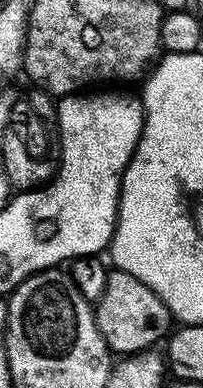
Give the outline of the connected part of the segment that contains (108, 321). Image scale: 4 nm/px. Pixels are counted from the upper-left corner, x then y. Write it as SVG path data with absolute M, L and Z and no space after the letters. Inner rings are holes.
M116 267L108 270L106 286L102 297L95 303L95 312L99 335L103 335L113 355L132 355L152 350L157 340L160 342L168 338L175 321L167 303L163 303L163 299L159 299L147 283L139 283L135 275L127 275L127 271Z

